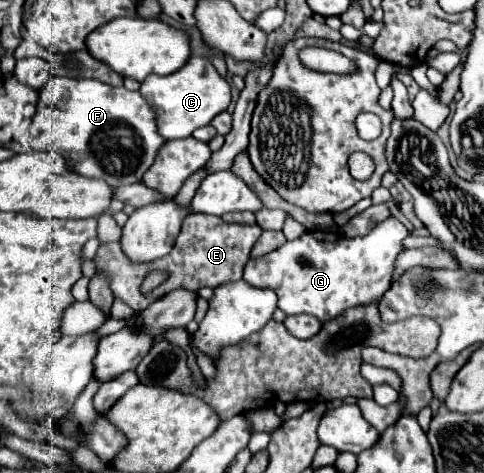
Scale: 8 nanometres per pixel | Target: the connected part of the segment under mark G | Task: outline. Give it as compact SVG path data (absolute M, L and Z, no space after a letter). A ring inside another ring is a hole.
M394 217L378 223L366 237L354 237L354 239L346 239L336 231L306 231L302 237L294 241L286 241L276 251L258 259L250 259L246 263L244 277L246 277L246 283L254 287L270 287L278 295L278 307L286 315L310 313L320 321L330 321L342 315L350 307L372 305L374 301L382 299L382 295L392 285L394 261L398 253L404 249L402 241L406 237L408 237L408 229Z

